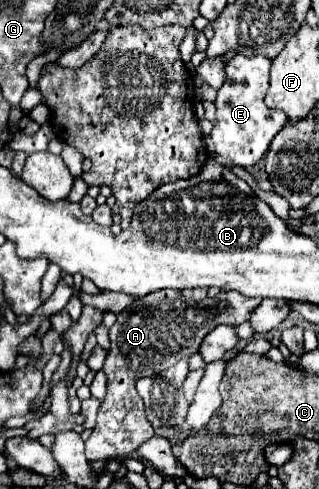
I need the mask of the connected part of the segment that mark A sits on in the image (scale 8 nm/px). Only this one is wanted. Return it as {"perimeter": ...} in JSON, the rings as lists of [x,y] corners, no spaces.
{"perimeter":[[[162,289],[152,295],[140,297],[122,313],[110,327],[112,349],[106,357],[104,371],[108,375],[108,391],[100,405],[96,427],[86,441],[88,461],[108,461],[112,457],[132,455],[144,441],[154,435],[150,421],[144,413],[144,403],[136,391],[136,381],[144,375],[164,371],[182,357],[190,357],[200,349],[202,339],[216,329],[216,325],[240,325],[250,319],[262,299],[250,299],[236,291],[220,291],[214,299],[202,301],[182,299],[180,291]]]}

